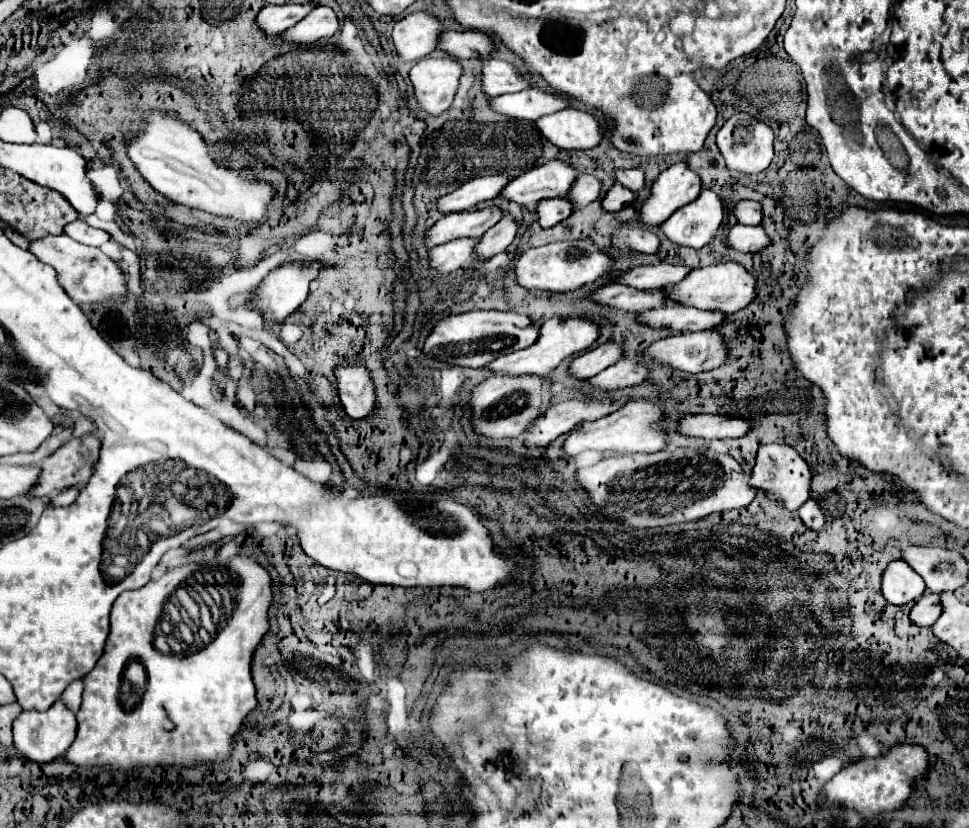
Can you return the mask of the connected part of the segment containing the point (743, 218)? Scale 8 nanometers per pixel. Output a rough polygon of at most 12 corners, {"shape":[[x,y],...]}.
{"shape":[[742,200],[736,206],[740,224],[762,224],[762,204]]}

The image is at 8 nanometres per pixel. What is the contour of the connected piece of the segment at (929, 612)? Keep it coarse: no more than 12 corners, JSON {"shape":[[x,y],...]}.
{"shape":[[926,592],[910,620],[932,626],[942,614],[940,592]]}

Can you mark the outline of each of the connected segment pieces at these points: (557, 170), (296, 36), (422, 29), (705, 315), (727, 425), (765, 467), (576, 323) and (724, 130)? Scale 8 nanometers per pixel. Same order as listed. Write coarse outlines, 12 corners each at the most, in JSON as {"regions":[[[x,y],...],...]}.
{"regions":[[[562,160],[514,178],[502,196],[526,206],[562,198],[578,170]],[[316,6],[282,40],[310,44],[340,28],[336,12]],[[414,12],[396,22],[392,40],[402,60],[436,50],[444,26]],[[672,304],[640,314],[654,328],[712,330],[724,324],[720,310]],[[724,414],[688,416],[680,432],[700,438],[740,438],[750,420]],[[766,444],[750,484],[798,510],[810,464],[792,446]],[[554,316],[534,346],[498,356],[492,372],[548,374],[600,336],[586,316]],[[738,112],[716,144],[730,170],[756,174],[774,158],[772,128]]]}

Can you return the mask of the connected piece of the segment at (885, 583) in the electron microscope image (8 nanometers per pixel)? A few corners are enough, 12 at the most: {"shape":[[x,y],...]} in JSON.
{"shape":[[904,560],[890,562],[882,594],[896,606],[916,602],[924,580]]}

